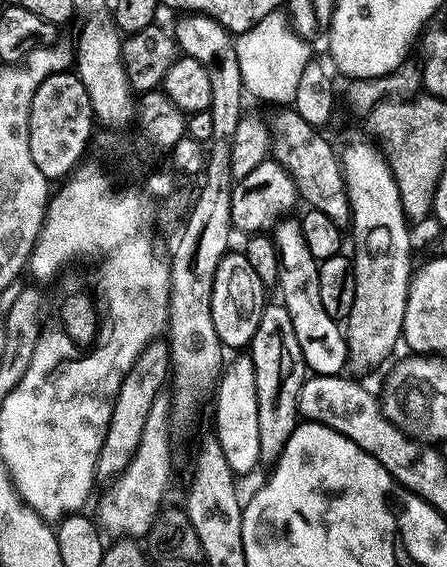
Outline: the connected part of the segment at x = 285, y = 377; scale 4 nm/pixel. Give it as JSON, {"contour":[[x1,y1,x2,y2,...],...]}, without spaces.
{"contour":[[282,303,264,304,261,323,257,323,257,335,253,335,249,346,253,359,253,375,257,379,257,440,260,462,267,467,279,460,289,435,301,423,299,416,299,396,301,387,308,379,309,370,301,343,297,343,297,331,293,331,293,319]]}

